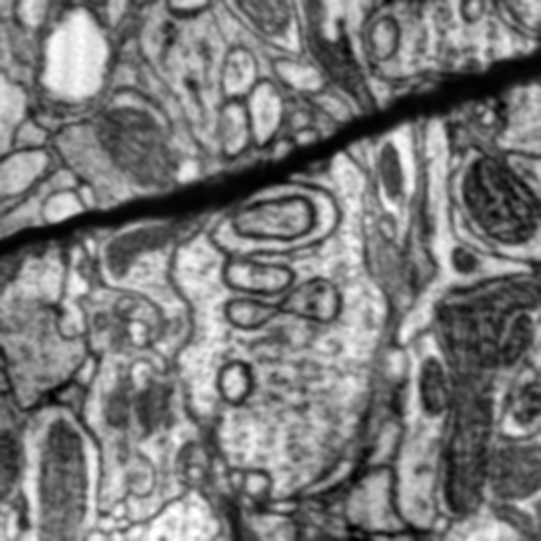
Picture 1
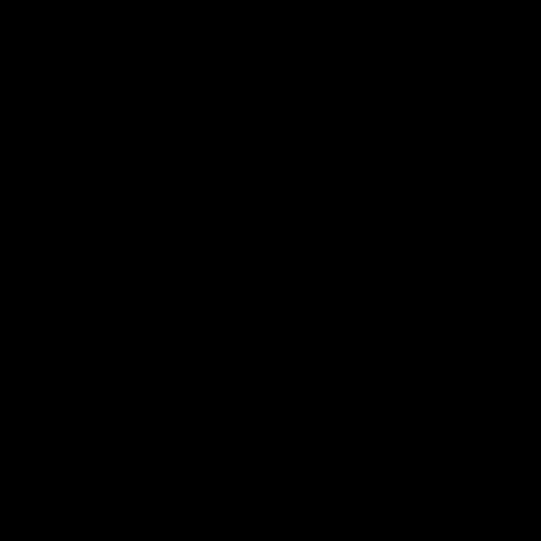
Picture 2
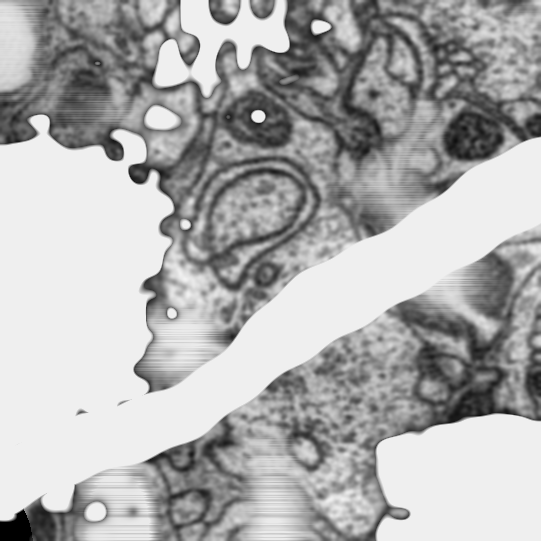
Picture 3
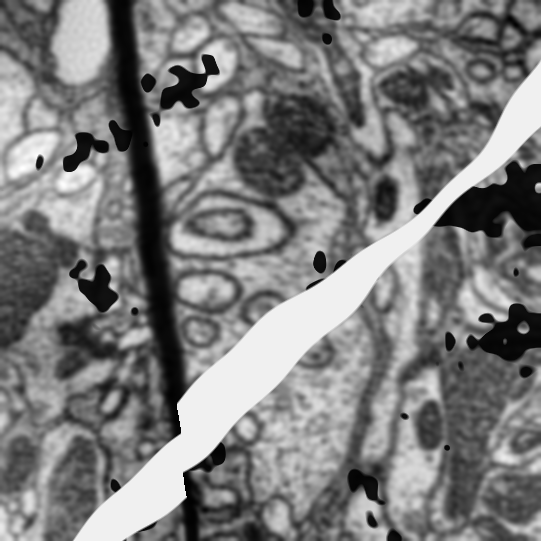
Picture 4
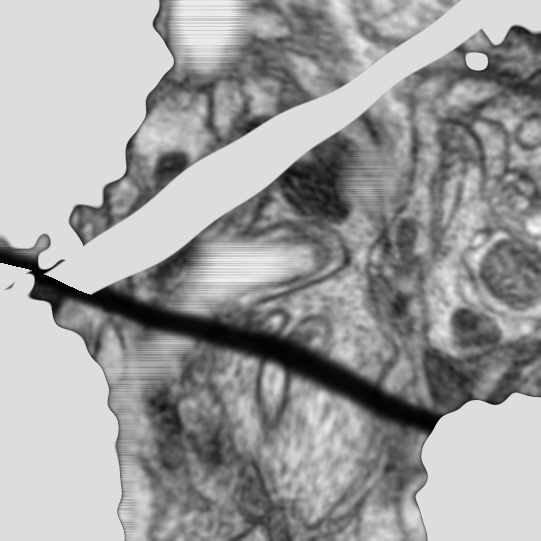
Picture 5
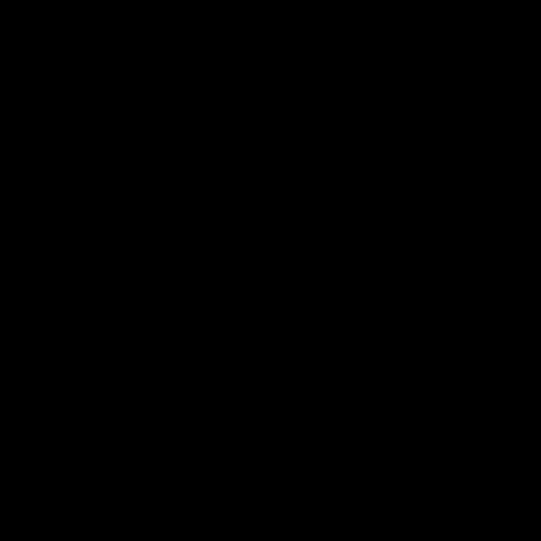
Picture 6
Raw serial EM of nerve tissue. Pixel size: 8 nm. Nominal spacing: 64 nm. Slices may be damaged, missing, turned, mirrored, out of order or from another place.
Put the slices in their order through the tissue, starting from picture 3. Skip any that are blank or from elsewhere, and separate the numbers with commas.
3, 5, 1, 4

